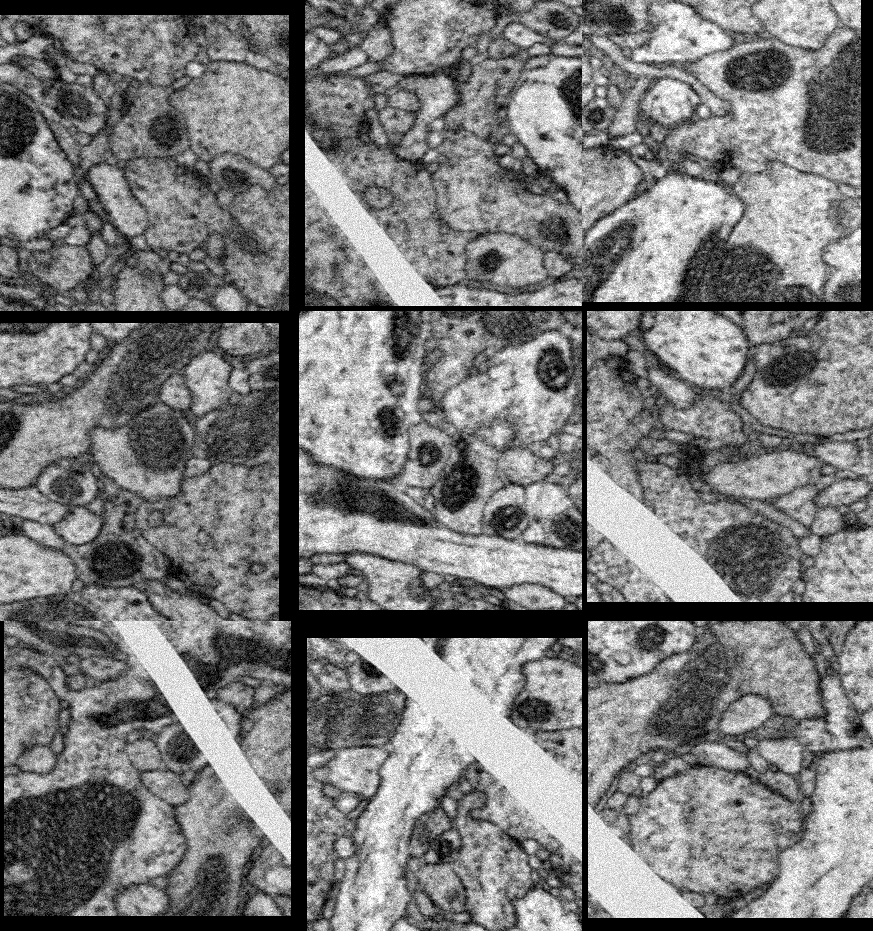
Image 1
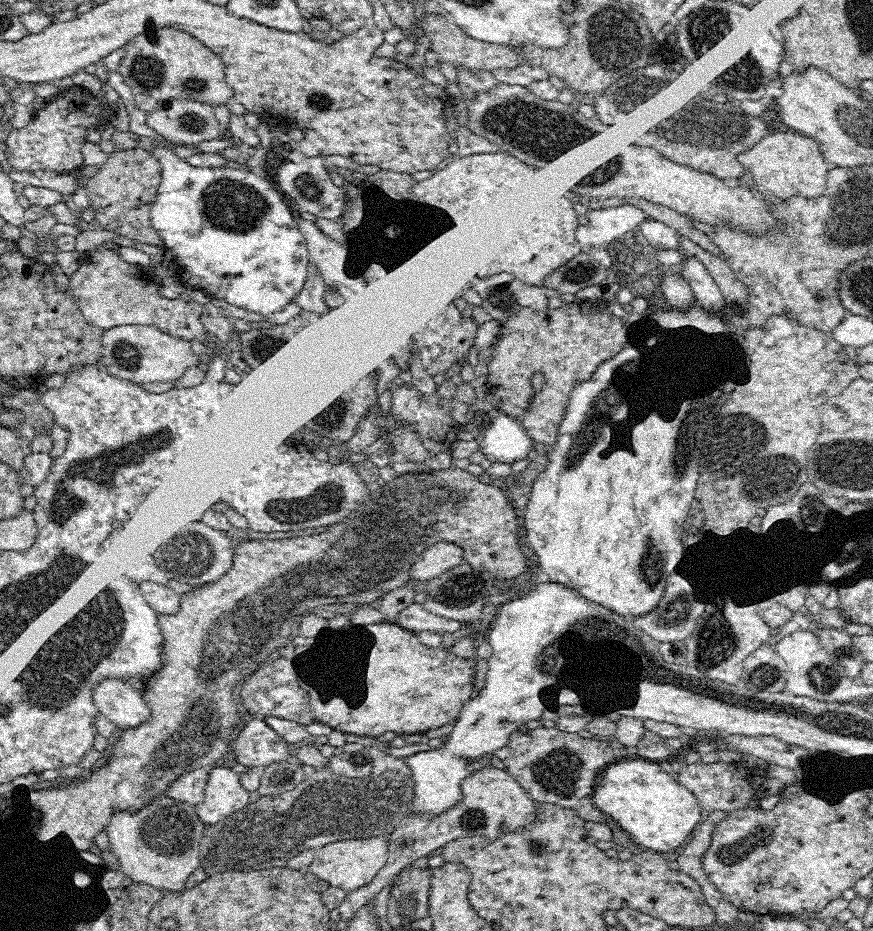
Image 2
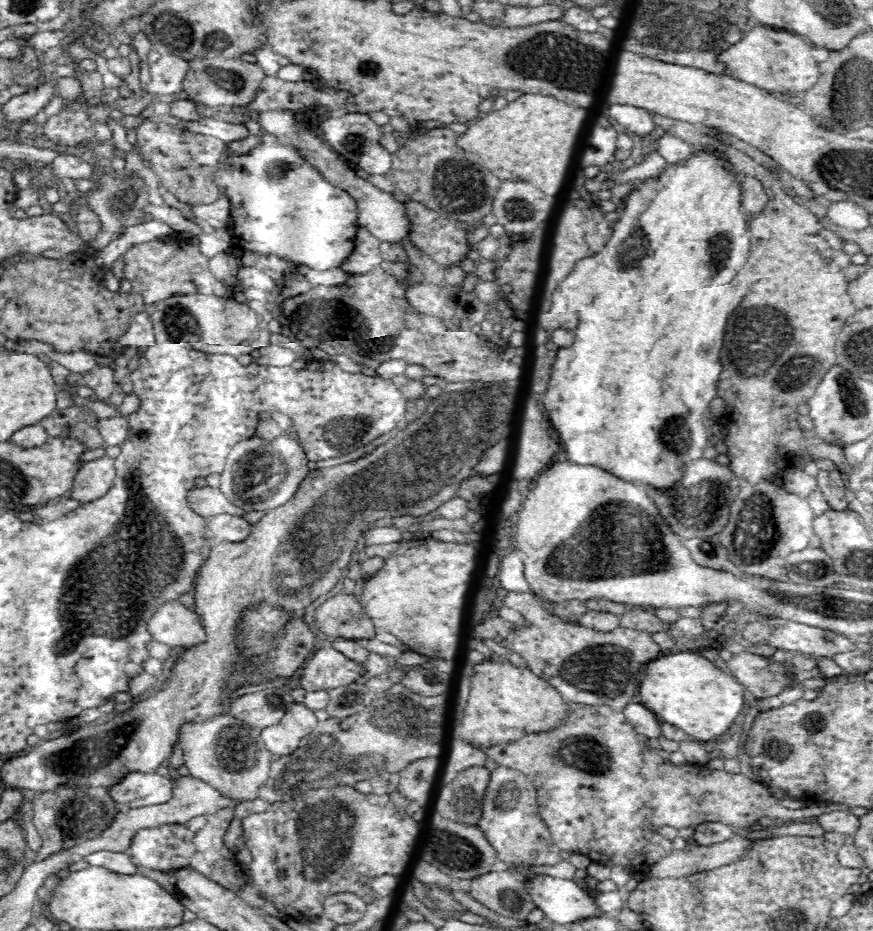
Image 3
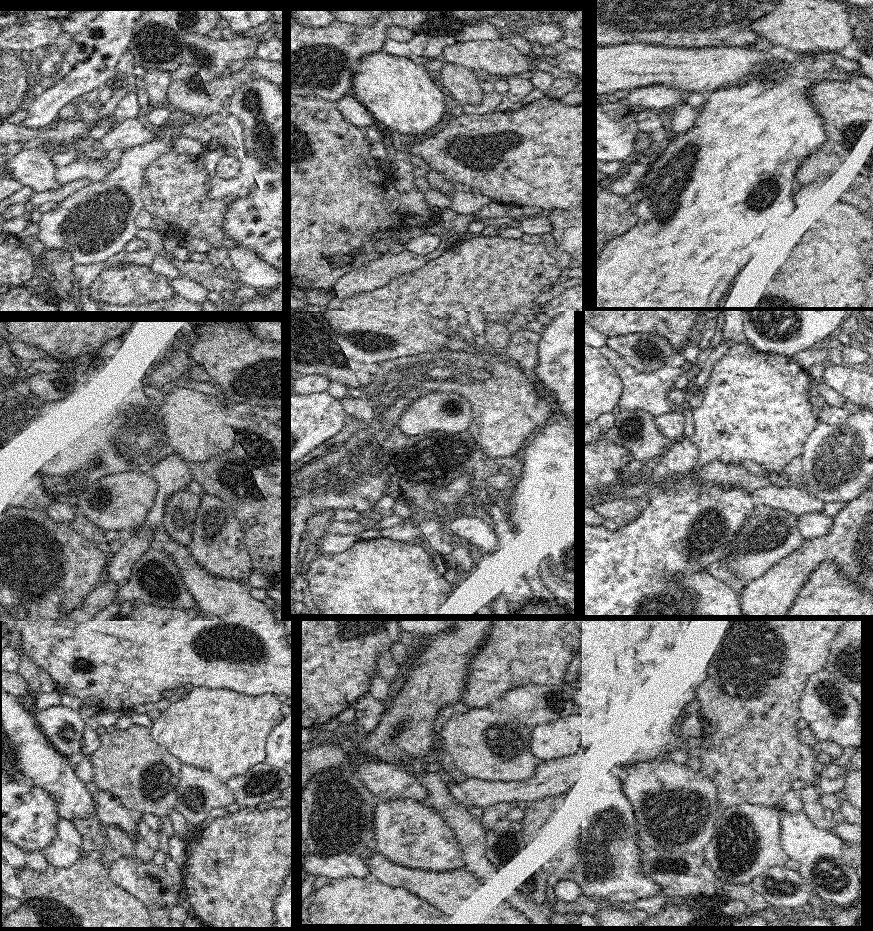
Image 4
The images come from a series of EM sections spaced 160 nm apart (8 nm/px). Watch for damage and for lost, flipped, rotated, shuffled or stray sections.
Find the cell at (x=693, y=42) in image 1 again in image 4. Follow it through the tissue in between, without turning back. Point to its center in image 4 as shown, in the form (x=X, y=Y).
(x=603, y=131)

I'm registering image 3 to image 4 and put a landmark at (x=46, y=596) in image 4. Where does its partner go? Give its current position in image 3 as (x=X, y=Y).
(x=341, y=861)

